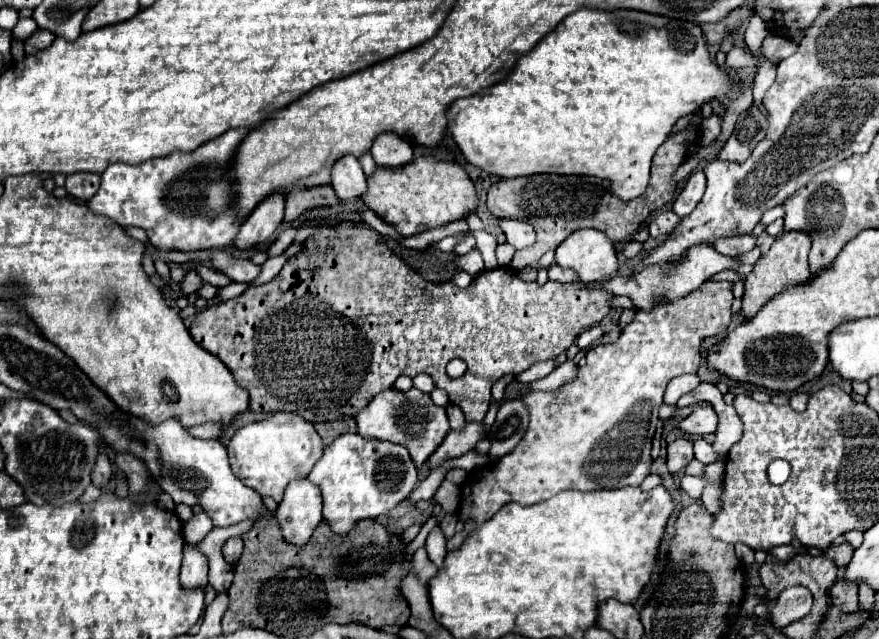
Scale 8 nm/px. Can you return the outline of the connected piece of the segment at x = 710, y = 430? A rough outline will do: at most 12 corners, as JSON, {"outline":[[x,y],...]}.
{"outline":[[694,406],[680,422],[688,434],[714,434],[718,416],[712,406]]}

